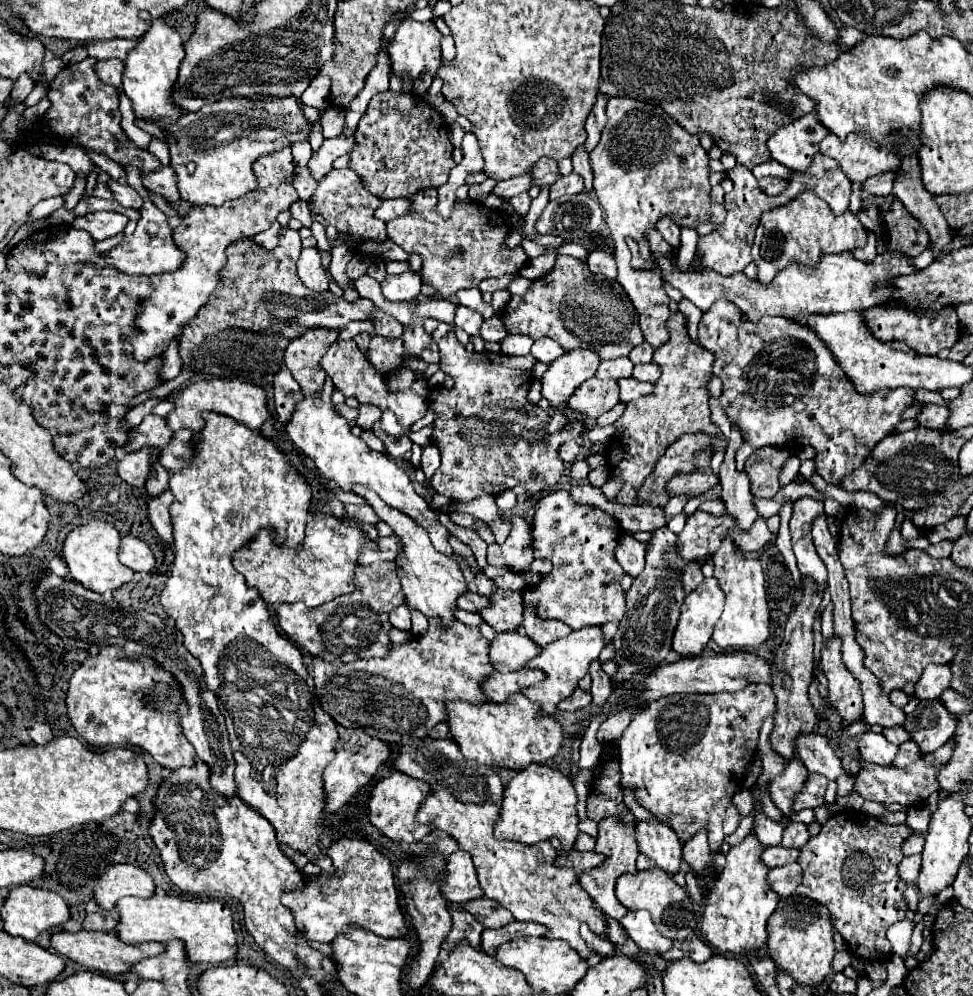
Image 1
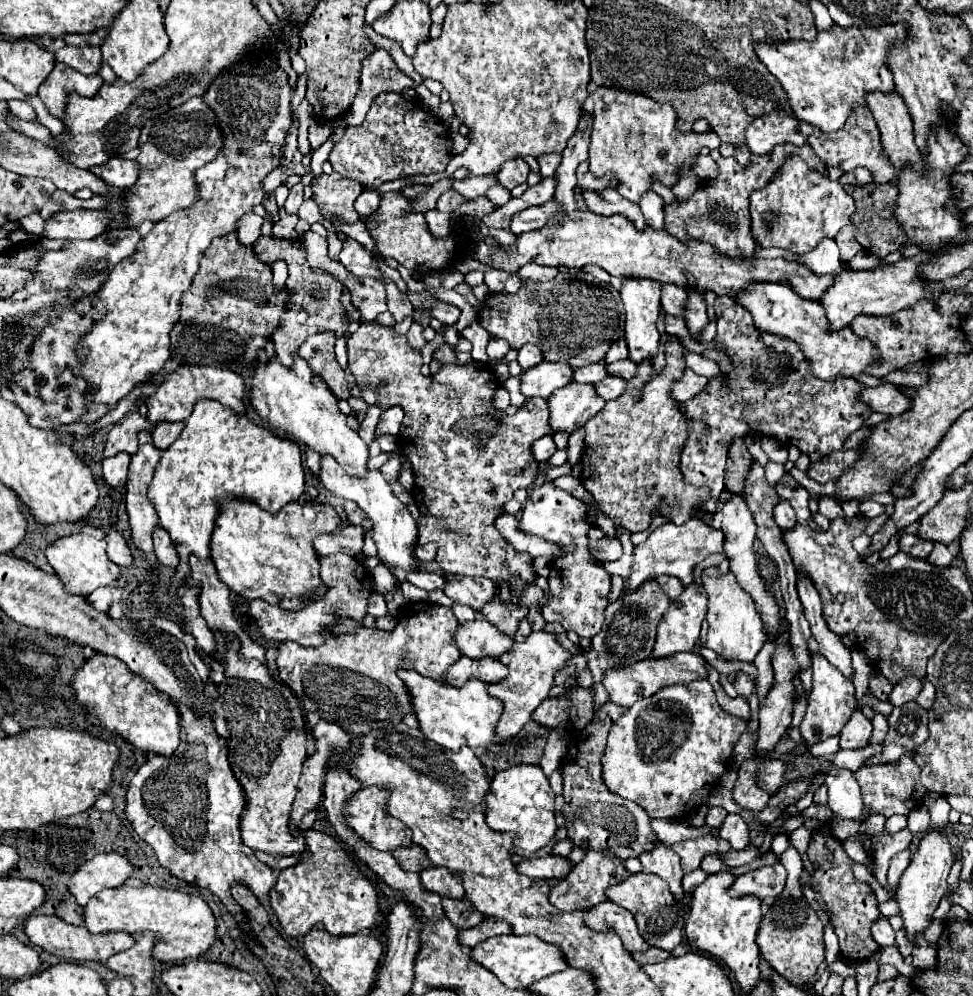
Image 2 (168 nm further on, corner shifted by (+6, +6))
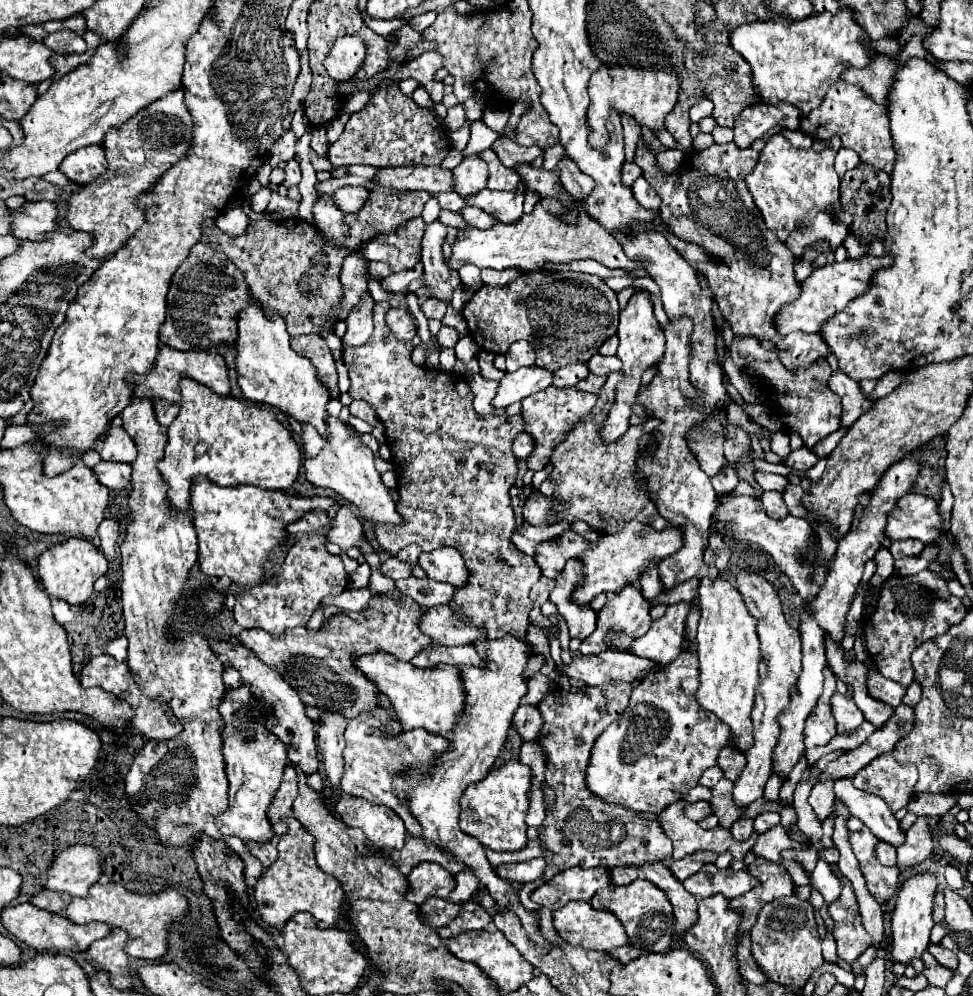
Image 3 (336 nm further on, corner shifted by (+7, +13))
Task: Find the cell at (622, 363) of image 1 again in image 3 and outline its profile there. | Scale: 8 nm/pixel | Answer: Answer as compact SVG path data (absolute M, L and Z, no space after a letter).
M569 364L557 372L553 372L553 386L555 388L567 388L577 384L579 380L583 380L589 374L587 364Z

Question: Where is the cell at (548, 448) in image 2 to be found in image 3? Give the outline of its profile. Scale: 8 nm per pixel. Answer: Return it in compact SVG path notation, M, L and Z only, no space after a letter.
M521 432L513 442L513 454L517 456L517 460L525 460L531 452L533 452L531 436L527 436L527 432Z

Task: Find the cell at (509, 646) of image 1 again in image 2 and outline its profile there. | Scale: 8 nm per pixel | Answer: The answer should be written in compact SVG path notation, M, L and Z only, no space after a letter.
M478 615L474 621L460 625L456 643L466 657L498 659L502 653L506 653L506 651L510 651L510 647L514 647L514 637L502 635L502 631L498 631L490 621L486 621L482 615Z

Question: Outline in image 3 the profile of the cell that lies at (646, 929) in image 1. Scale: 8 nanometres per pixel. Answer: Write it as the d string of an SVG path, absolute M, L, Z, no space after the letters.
M569 902L565 908L553 912L553 928L567 944L581 944L585 948L597 948L599 952L607 952L627 944L627 934L621 922L611 912L593 910L589 902Z

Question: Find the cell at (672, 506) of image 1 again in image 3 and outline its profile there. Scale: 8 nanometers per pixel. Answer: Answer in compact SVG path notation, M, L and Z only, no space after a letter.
M523 520L521 528L523 528L521 534L525 538L533 540L535 544L539 544L539 542L545 542L545 540L561 534L561 532L567 532L569 530L569 522L559 522L559 524L553 524L553 526L545 526L545 524L543 526L533 526L533 524L529 524L529 522Z

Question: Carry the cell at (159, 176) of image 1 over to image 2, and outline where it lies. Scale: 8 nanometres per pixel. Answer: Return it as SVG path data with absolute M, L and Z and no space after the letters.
M116 157L104 165L90 167L90 171L114 187L128 189L138 181L138 161L126 161Z

